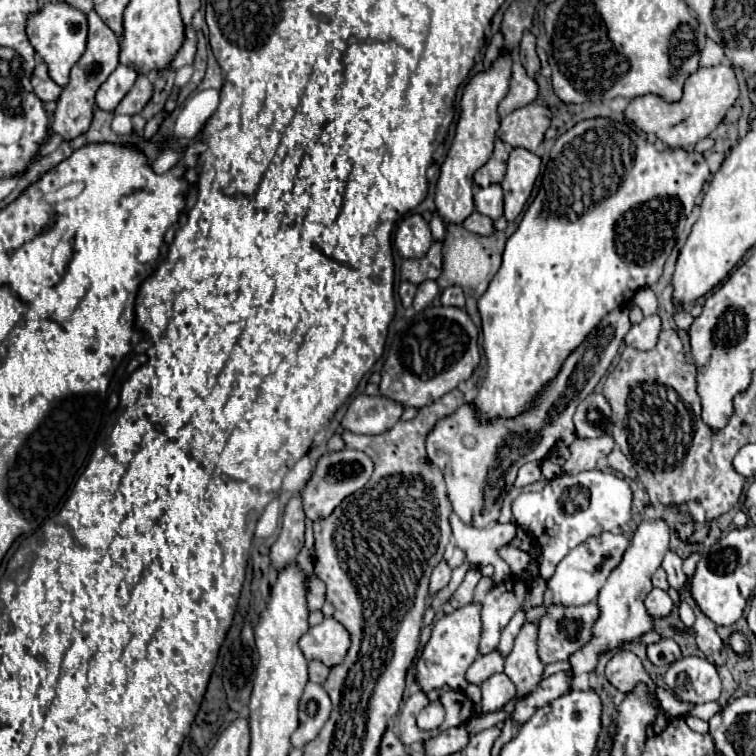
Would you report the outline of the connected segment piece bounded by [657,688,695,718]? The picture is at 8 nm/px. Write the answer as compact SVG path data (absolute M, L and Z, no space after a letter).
M657 688L657 696L661 700L661 708L671 716L671 718L677 718L677 716L687 716L695 706L691 706L689 702L683 702L683 700L677 700L671 692L663 690L663 688Z

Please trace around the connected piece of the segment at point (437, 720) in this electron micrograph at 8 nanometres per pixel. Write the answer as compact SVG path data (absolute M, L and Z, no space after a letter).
M431 702L425 710L421 710L421 714L417 716L417 726L421 730L435 730L441 726L441 720L443 720L445 712L443 712L443 706L439 702Z

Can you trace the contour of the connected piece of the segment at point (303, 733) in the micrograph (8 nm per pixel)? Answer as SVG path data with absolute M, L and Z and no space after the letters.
M307 682L305 692L299 700L299 728L291 736L291 744L295 748L303 748L311 742L319 730L325 726L331 714L331 700L321 684Z

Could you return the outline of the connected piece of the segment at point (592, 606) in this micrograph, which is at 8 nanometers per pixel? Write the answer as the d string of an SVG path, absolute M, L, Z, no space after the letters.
M589 602L583 606L559 606L559 604L547 606L547 610L539 622L541 662L553 664L553 662L567 660L571 654L575 654L575 650L581 650L587 642L591 642L591 638L593 638L591 626L595 624L595 618L599 618L597 602Z

